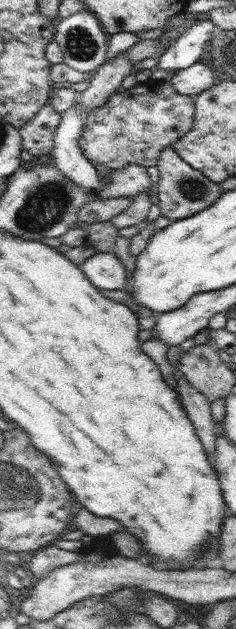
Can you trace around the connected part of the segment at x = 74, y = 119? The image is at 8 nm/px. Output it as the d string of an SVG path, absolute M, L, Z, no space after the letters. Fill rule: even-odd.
M74 104L67 112L62 113L59 125L55 128L52 156L56 166L79 184L87 193L97 195L103 189L103 183L95 165L91 163L80 147L80 138L86 114Z

